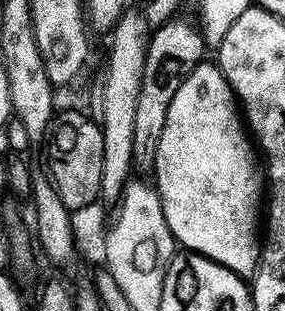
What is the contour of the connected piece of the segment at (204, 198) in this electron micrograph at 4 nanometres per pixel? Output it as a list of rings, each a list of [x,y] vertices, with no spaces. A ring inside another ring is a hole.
[[[201,64],[194,68],[194,72],[190,72],[190,76],[186,76],[186,80],[182,80],[182,88],[178,88],[178,92],[174,96],[174,104],[170,104],[170,112],[166,112],[166,128],[160,137],[158,144],[158,156],[156,157],[156,169],[154,171],[154,189],[160,195],[160,206],[164,209],[166,216],[166,224],[170,228],[172,237],[185,251],[201,254],[210,260],[214,260],[218,264],[222,264],[226,268],[230,268],[240,278],[251,279],[256,272],[256,265],[260,263],[260,248],[262,245],[261,235],[256,234],[256,225],[262,222],[262,170],[256,167],[256,158],[258,162],[258,154],[254,149],[253,139],[250,137],[249,131],[246,129],[245,123],[242,121],[241,111],[238,109],[238,99],[232,93],[232,86],[224,78],[219,65]]]

